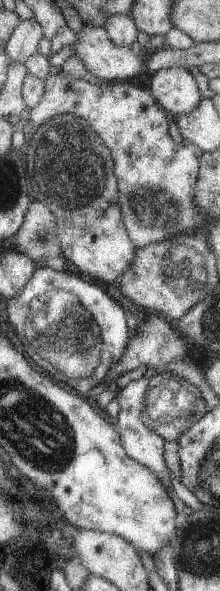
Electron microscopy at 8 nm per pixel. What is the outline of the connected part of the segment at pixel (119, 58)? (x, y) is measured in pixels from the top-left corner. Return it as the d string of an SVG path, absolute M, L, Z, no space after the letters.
M83 24L81 30L76 33L73 44L65 45L57 61L67 55L76 56L84 69L89 71L89 75L93 75L101 82L140 80L140 76L142 76L143 56L132 53L129 48L115 47L115 44L111 43L109 36L106 34L106 29L99 25L91 27L91 25Z

